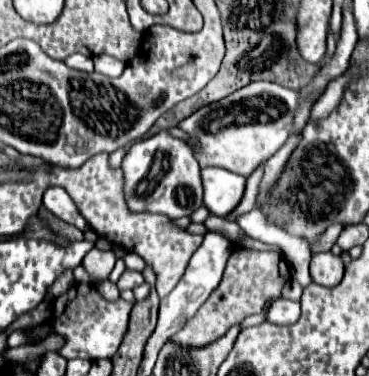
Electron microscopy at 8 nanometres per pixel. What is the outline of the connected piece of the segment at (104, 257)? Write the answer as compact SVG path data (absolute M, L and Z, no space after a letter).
M93 247L83 259L83 267L85 267L85 271L89 273L91 279L101 283L113 271L115 261L117 261L117 257L115 257L113 251L99 251L97 247Z

